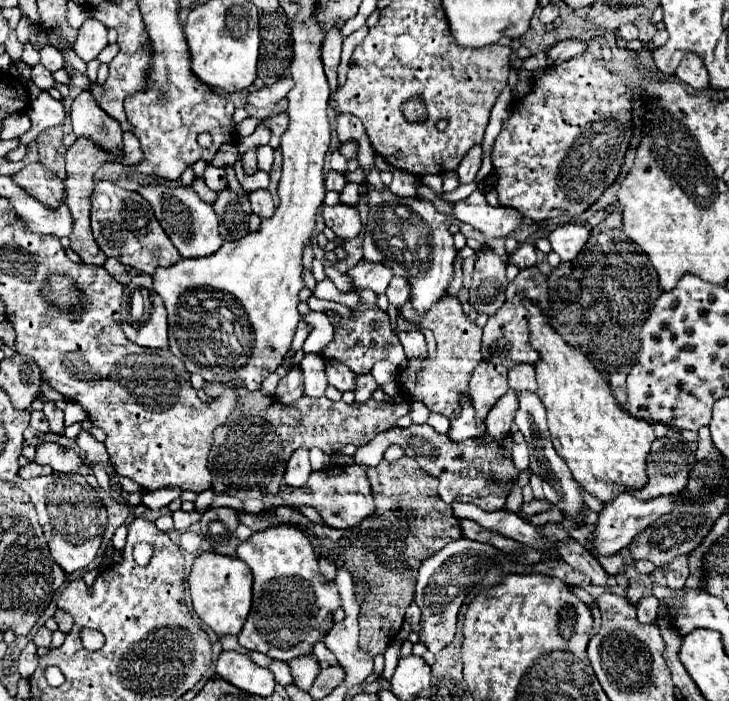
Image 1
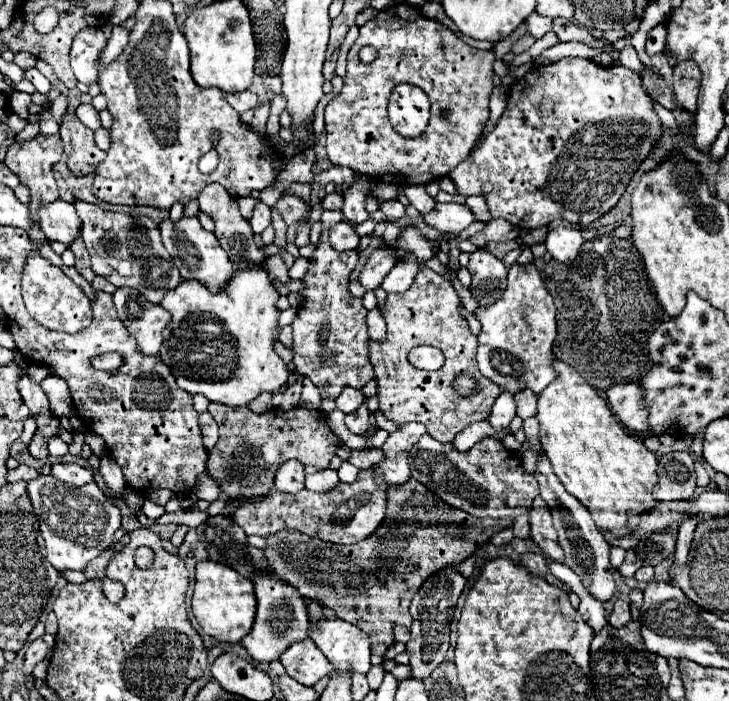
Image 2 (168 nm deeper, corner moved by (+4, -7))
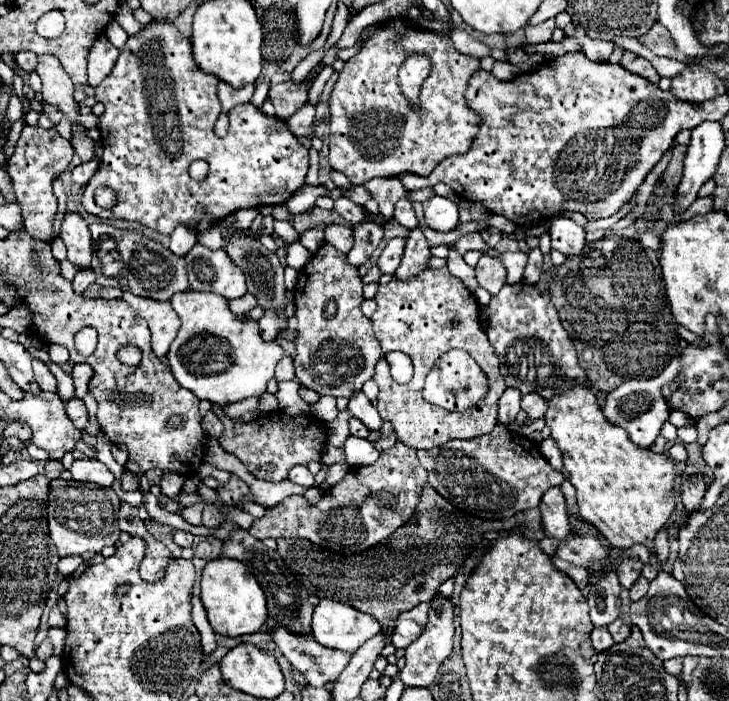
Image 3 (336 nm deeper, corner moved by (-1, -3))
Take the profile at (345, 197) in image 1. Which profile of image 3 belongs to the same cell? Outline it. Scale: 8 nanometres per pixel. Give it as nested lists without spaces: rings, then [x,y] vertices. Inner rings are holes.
[[[323,244],[319,252],[313,254],[309,264],[299,272],[299,288],[295,288],[295,316],[297,316],[297,328],[295,328],[295,376],[297,380],[309,388],[315,390],[321,396],[347,396],[351,398],[353,392],[359,392],[361,386],[373,378],[375,364],[381,356],[379,340],[375,340],[371,320],[363,316],[361,302],[363,302],[363,282],[355,266],[347,264],[345,254],[337,252],[331,244]]]

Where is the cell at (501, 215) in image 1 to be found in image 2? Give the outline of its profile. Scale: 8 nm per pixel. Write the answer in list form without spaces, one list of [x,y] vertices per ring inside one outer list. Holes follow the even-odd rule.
[[[436,204],[434,210],[424,216],[424,220],[440,232],[460,234],[476,218],[474,218],[474,212],[470,212],[466,204]]]

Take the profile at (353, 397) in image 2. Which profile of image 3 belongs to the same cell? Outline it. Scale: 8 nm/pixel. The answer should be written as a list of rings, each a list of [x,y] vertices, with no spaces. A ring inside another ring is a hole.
[[[355,392],[349,400],[349,410],[353,412],[355,418],[359,418],[369,432],[379,432],[381,430],[381,416],[377,408],[369,402],[369,398],[363,392]]]

